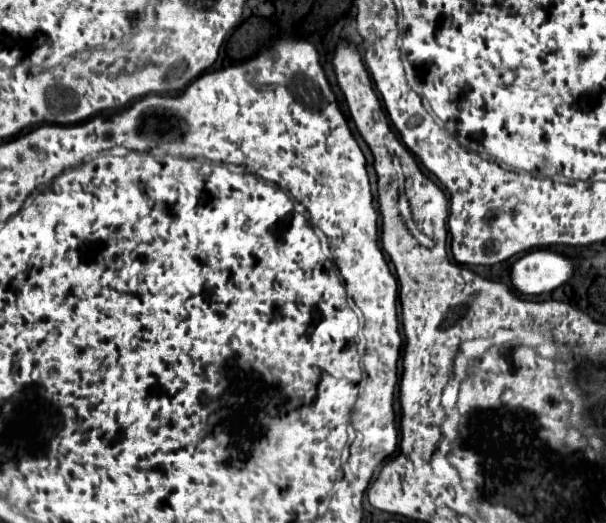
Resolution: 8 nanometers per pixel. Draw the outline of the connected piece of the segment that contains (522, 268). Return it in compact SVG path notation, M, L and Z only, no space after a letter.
M536 249L512 265L512 285L526 295L550 293L574 275L574 267L572 257L552 249Z

